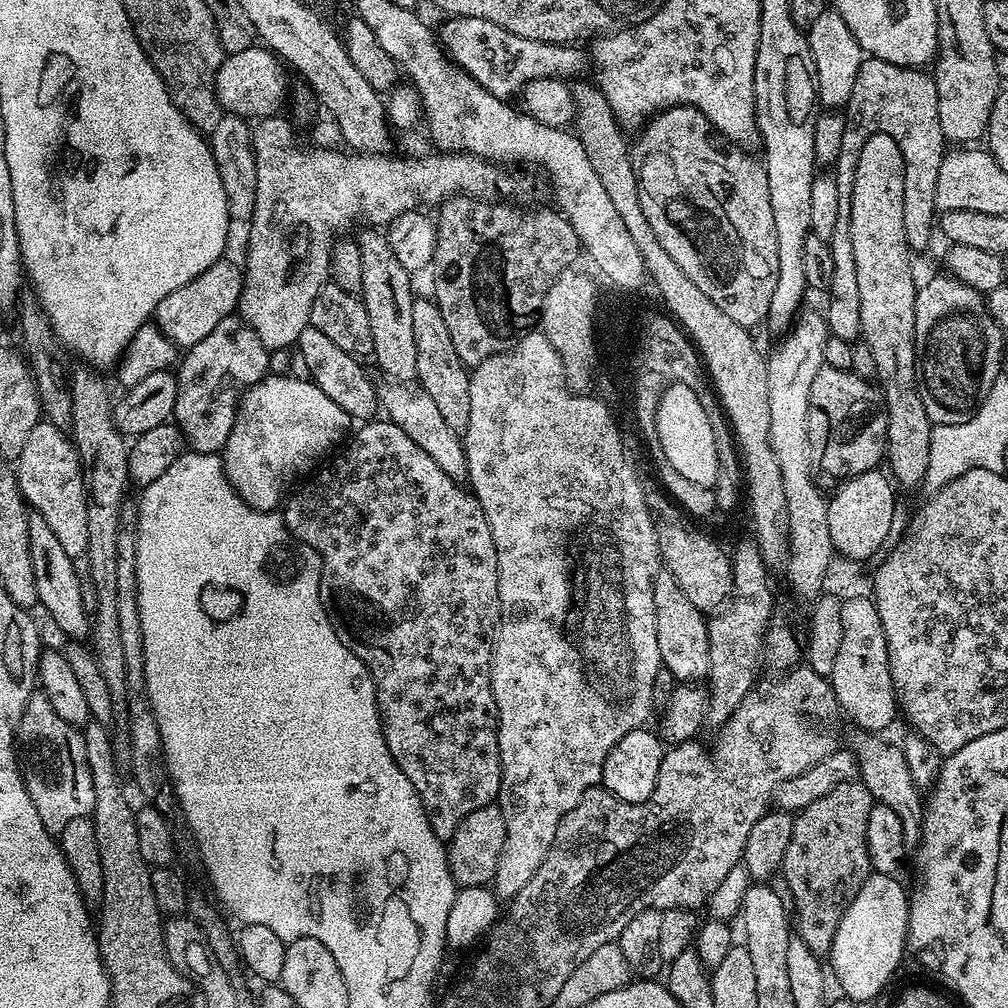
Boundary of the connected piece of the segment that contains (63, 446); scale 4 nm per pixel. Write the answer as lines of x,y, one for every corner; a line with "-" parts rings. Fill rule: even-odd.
47,418
30,430
22,454
14,457
17,486
27,501
27,507
46,518
46,526
54,530
62,550
74,558
88,551
86,542
86,490
84,472
80,469
80,454
66,435
65,429
51,424

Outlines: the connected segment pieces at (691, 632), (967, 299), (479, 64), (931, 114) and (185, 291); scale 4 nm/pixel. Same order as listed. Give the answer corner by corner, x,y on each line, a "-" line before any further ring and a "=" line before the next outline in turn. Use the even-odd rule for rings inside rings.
662,570
654,578
654,610
656,611
656,629
658,630
658,654
660,655
660,663
663,667
670,670
670,674
677,682
700,682
708,675
708,663
710,662
710,638
708,637
708,620
705,613
698,610
698,606
694,606
694,602
690,602
690,598
686,598
686,593
678,586
678,582
674,582
674,578
667,570
=
943,274
944,276
936,276
933,280
928,280
919,285
916,289
916,305
914,306
914,334
916,335
916,385
922,394
922,406
926,406
926,414
932,419
933,425
938,424
956,424
962,423
975,414
976,409
986,398
992,383
1001,375
1000,359
1004,356
1004,336
1005,329
998,326
996,319
988,313
988,306
985,297
978,290
974,290
970,286
966,286
966,282
962,282
956,276
951,274
=
454,16
445,19
445,24
438,28
440,47
452,63
456,64
478,86
490,90
490,94
499,100
511,101
512,95
519,93
525,84
538,78
555,76
557,78
580,78
585,75
590,60
580,46
566,44
547,44
530,38
522,38
518,34
510,34
502,26
494,26
494,22
486,22
486,18
470,18
=
866,58
858,70
854,90
846,105
844,118
846,130
842,134
842,150
838,150
838,158
834,165
834,175
838,182
838,218
834,222
834,234
828,239
828,249
834,258
834,266
832,267
832,283
826,289
826,295
828,295
826,319
829,333
849,342
855,341
860,336
860,307
858,306
858,290
854,287
856,272
852,269
848,243
848,207
850,206
854,170
858,166
858,154
868,136
872,136
876,132
890,134
890,138
894,138
894,142
898,142
898,150
902,150
902,158
904,159
904,225
906,226
909,248
913,250
924,248
931,242
932,232
934,236
934,225
938,220
936,203
934,202
934,182
938,180
938,166
942,164
942,158
946,151
946,141
942,134
942,122
938,118
936,82
929,73
928,76
926,73
927,71
918,68
903,68
885,60
=
221,258
214,262
198,278
186,282
186,286
178,286
162,302
158,302
154,313
154,323
160,332
176,345
177,349
187,350
193,348
222,318
233,315
239,309
240,295
244,289
244,273
239,263
231,264
228,258

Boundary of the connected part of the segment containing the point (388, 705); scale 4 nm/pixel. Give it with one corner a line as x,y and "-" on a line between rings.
372,418
357,428
360,429
357,432
355,429
343,445
345,448
324,469
321,467
307,481
309,484
305,488
297,487
287,497
282,508
284,525
294,539
301,540
319,554
322,562
320,601
323,602
324,609
327,610
330,622
334,626
334,634
338,634
342,646
349,648
367,666
368,672
372,675
386,746
398,762
402,774
410,778
426,810
426,818
434,830
437,841
447,842
452,839
452,835
467,816
474,814
474,810
493,803
500,795
502,766
498,750
496,703
492,693
492,646
500,623
498,554
494,538
490,534
490,522
476,497
461,481
450,478
450,474
446,474
446,470
442,470
442,466
438,466
438,462
434,462
434,458
430,458
430,454
426,454
422,446
412,441
406,430
402,430
387,418

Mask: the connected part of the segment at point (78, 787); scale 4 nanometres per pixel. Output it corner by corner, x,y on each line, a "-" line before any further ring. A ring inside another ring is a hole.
36,690
29,695
26,710
16,727
15,745
30,802
34,802
34,810
38,810
38,818
42,818
42,826
46,826
48,832
59,834
66,830
69,822
74,822
74,818
91,817
94,810
94,782
90,778
90,762
86,762
84,733
58,718
54,706
50,706
50,698
46,698
44,692

